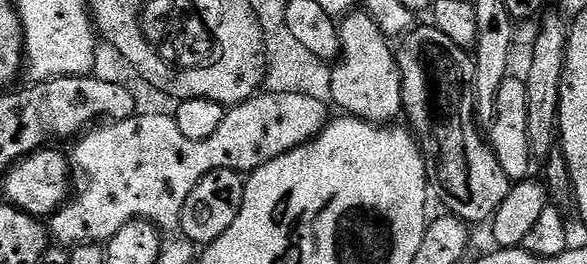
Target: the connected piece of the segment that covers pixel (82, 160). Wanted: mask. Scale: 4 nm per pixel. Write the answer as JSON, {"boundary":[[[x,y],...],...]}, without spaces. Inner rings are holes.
{"boundary":[[[258,92],[246,102],[238,106],[230,106],[223,116],[223,124],[207,140],[192,142],[179,132],[176,117],[165,114],[145,114],[134,116],[122,122],[110,121],[108,124],[98,125],[76,139],[71,166],[85,177],[85,183],[76,187],[71,200],[52,215],[47,222],[47,230],[61,246],[76,248],[90,244],[104,244],[108,242],[119,228],[134,220],[148,222],[162,232],[176,231],[181,225],[181,213],[187,196],[191,196],[191,188],[216,170],[236,170],[238,172],[252,172],[275,160],[275,156],[283,156],[295,147],[302,146],[317,137],[330,121],[330,107],[324,102],[315,100],[311,96],[298,94],[270,94]]]}

